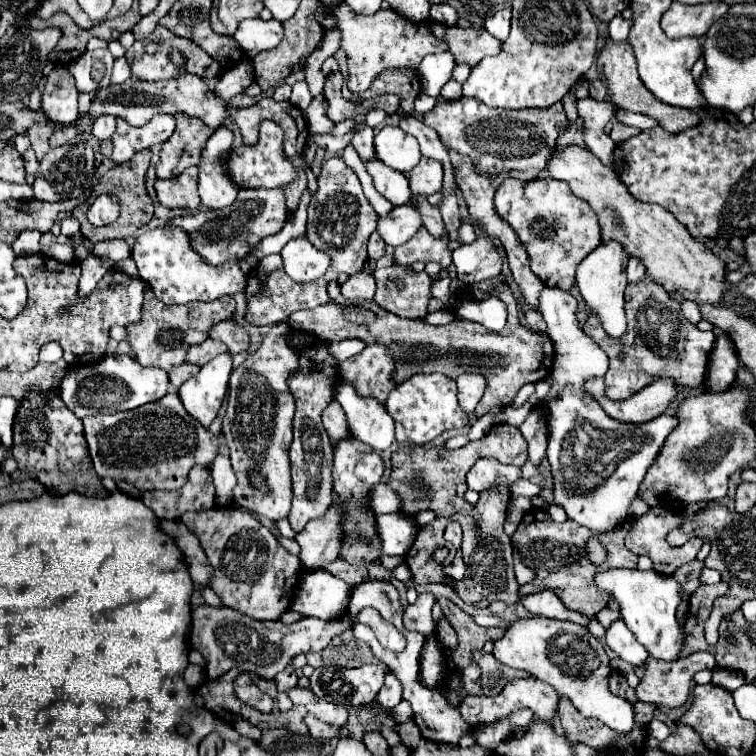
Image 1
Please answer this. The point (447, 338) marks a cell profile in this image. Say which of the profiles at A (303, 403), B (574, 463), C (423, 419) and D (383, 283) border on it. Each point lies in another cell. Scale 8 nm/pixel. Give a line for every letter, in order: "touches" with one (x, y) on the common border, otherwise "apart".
A: touches (324, 340)
B: touches (553, 349)
C: touches (427, 373)
D: touches (394, 313)

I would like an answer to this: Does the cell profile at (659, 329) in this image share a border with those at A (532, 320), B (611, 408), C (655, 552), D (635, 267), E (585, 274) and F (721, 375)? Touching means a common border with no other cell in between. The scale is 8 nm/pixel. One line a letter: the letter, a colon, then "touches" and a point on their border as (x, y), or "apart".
A: apart
B: touches (639, 390)
C: apart
D: touches (637, 282)
E: touches (625, 319)
F: touches (708, 359)

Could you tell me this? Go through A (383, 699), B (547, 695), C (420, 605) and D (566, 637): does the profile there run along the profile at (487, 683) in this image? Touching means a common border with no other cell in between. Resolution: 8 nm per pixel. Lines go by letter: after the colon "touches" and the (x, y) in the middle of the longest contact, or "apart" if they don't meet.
A: apart
B: touches (504, 687)
C: apart
D: touches (510, 666)

